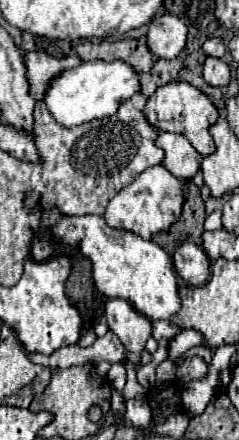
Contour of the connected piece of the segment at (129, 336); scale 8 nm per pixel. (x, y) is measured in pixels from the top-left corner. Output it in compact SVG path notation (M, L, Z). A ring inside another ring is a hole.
M120 298L106 300L106 320L108 328L126 346L124 362L130 362L138 368L138 354L142 354L146 340L150 338L150 320Z

